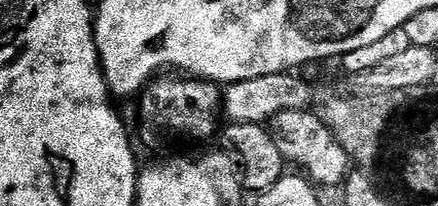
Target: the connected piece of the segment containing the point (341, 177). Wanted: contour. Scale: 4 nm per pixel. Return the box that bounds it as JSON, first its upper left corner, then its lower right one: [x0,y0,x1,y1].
[270,109,350,187]

